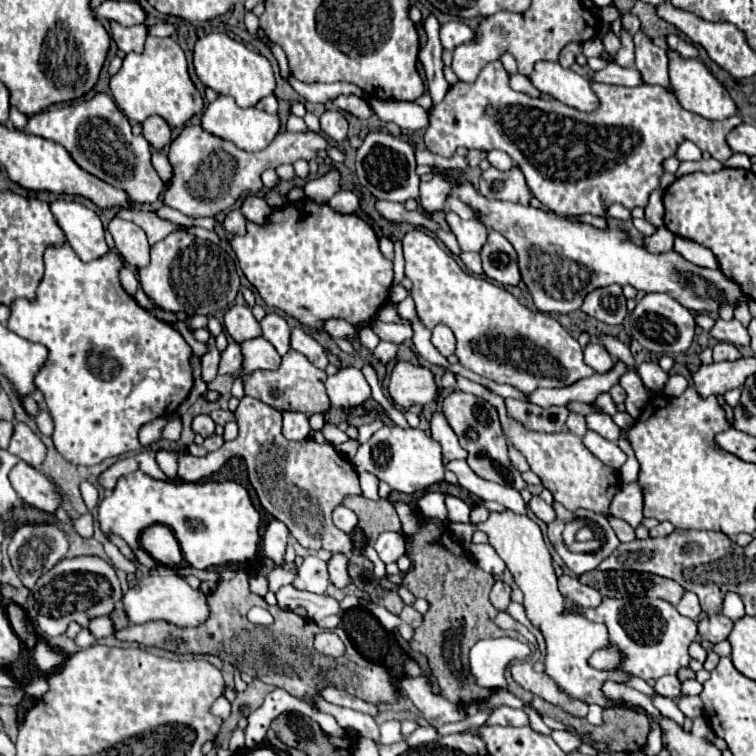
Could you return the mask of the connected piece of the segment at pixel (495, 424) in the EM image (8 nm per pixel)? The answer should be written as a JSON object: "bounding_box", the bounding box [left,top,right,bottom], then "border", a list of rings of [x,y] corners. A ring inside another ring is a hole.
{"bounding_box":[442,391,526,491],"border":[[[452,391],[444,403],[442,403],[442,413],[448,419],[450,427],[454,429],[454,433],[460,439],[460,445],[464,451],[468,451],[468,465],[470,469],[486,479],[486,481],[494,481],[498,485],[504,487],[514,487],[518,491],[522,491],[526,487],[524,479],[520,477],[520,471],[516,471],[508,459],[508,447],[506,447],[506,437],[502,433],[500,421],[498,421],[498,413],[496,409],[486,403],[484,399],[478,399],[470,393],[462,393],[462,391]]]}

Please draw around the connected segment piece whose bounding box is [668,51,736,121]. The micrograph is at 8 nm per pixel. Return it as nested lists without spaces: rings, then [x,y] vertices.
[[[668,51],[670,55],[670,87],[680,101],[680,105],[704,119],[722,121],[736,115],[736,105],[730,99],[728,91],[718,83],[718,79],[706,69],[706,65],[698,59],[682,59],[678,53]]]

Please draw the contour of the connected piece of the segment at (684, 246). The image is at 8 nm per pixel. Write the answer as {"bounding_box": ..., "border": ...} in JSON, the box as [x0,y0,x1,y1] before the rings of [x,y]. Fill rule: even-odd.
{"bounding_box":[674,237,718,269],"border":[[[676,237],[674,239],[674,247],[676,253],[680,253],[684,259],[688,259],[690,263],[698,265],[698,267],[710,267],[710,269],[718,269],[716,257],[712,255],[712,251],[708,251],[704,245],[684,239],[684,237]]]}

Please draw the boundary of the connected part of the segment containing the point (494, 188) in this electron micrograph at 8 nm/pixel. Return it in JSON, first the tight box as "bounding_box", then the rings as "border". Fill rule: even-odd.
{"bounding_box":[478,167,530,205],"border":[[[494,167],[486,169],[480,177],[478,191],[486,199],[496,201],[510,201],[520,205],[528,205],[530,201],[530,189],[518,167],[514,167],[512,171],[496,171]]]}

